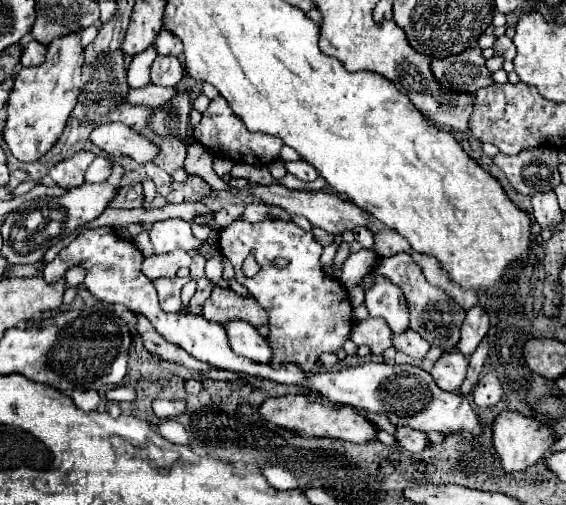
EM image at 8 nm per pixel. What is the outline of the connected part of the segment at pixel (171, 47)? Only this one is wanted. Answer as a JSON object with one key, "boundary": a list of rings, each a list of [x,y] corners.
{"boundary":[[[162,30],[156,38],[156,52],[164,56],[180,56],[182,54],[182,42],[176,38],[170,30]]]}

